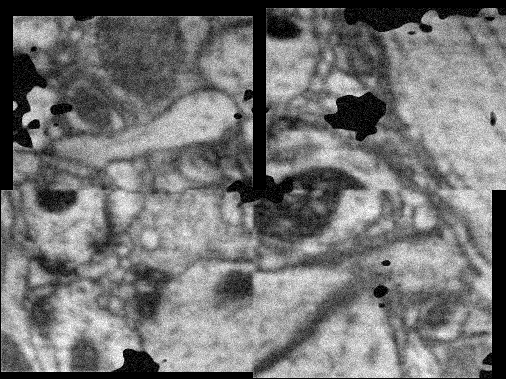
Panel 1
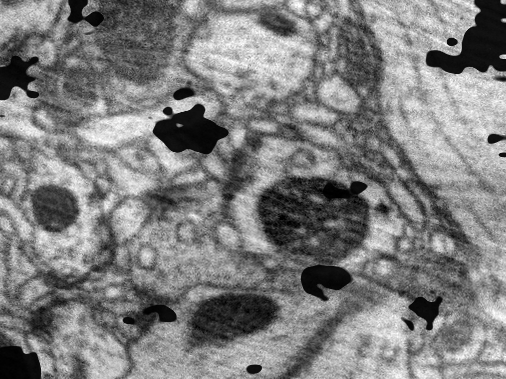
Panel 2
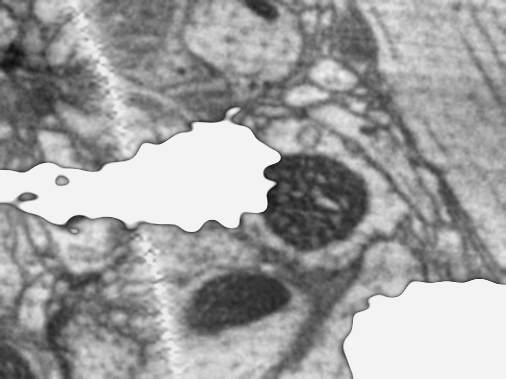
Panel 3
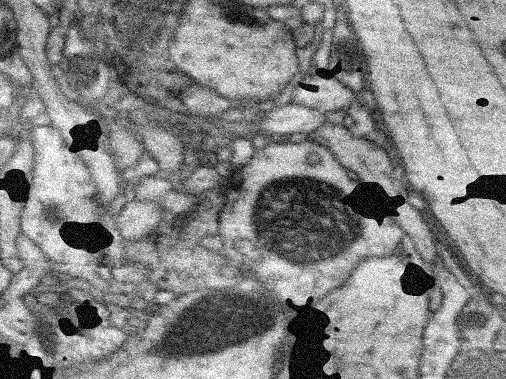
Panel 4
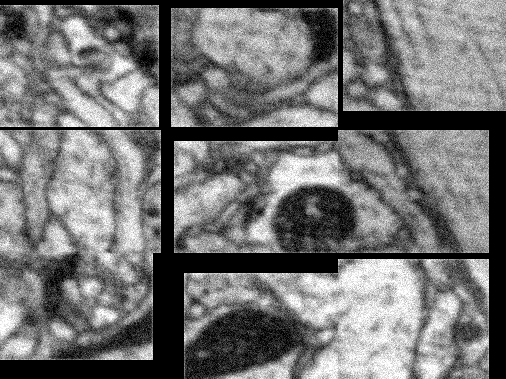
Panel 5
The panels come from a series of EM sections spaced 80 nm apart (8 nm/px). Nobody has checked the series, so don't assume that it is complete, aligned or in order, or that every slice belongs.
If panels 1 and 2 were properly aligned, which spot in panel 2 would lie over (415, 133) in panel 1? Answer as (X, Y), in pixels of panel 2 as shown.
(403, 147)

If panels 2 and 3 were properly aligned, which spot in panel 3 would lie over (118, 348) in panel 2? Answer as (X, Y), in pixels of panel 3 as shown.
(135, 348)

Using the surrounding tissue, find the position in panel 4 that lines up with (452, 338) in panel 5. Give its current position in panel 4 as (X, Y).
(464, 323)

